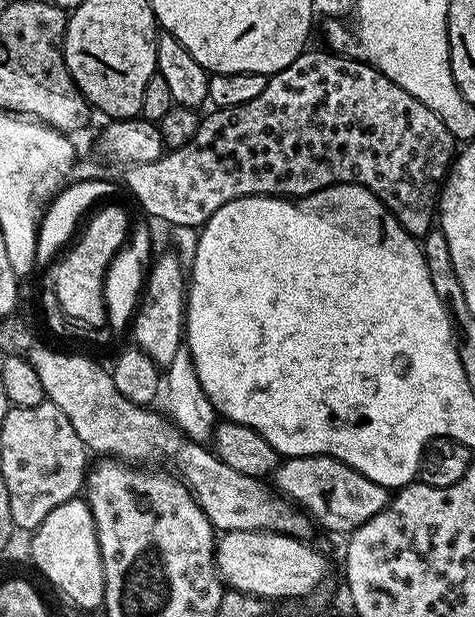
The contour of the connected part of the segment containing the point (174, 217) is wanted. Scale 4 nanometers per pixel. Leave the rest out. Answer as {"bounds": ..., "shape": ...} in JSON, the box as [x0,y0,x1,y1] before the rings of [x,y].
{"bounds":[126,50,457,238],"shape":[[[334,50],[311,51],[303,51],[288,68],[274,73],[268,79],[265,90],[261,90],[261,94],[257,94],[257,98],[253,98],[253,102],[245,102],[245,106],[215,108],[208,116],[204,115],[200,119],[197,134],[193,134],[193,138],[189,138],[189,142],[185,146],[164,151],[163,156],[157,158],[157,162],[132,164],[126,169],[127,188],[135,195],[136,202],[152,216],[147,215],[152,221],[164,220],[165,223],[176,224],[179,228],[195,230],[206,224],[210,216],[217,214],[217,210],[221,210],[221,206],[225,206],[225,202],[233,202],[237,198],[246,196],[298,198],[320,192],[323,188],[331,188],[335,184],[359,184],[362,188],[368,188],[392,212],[397,218],[397,222],[411,236],[422,238],[432,231],[438,194],[454,161],[457,141],[452,138],[452,134],[442,125],[441,118],[434,114],[433,110],[429,110],[427,106],[417,102],[417,98],[413,98],[413,94],[401,90],[401,86],[397,86],[397,82],[393,82],[383,75],[375,65],[358,59],[354,55],[340,54]]]}

